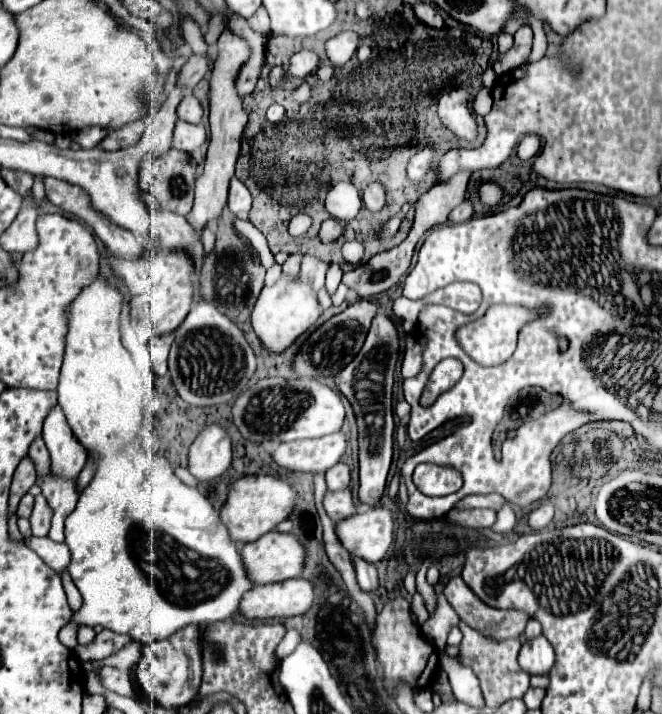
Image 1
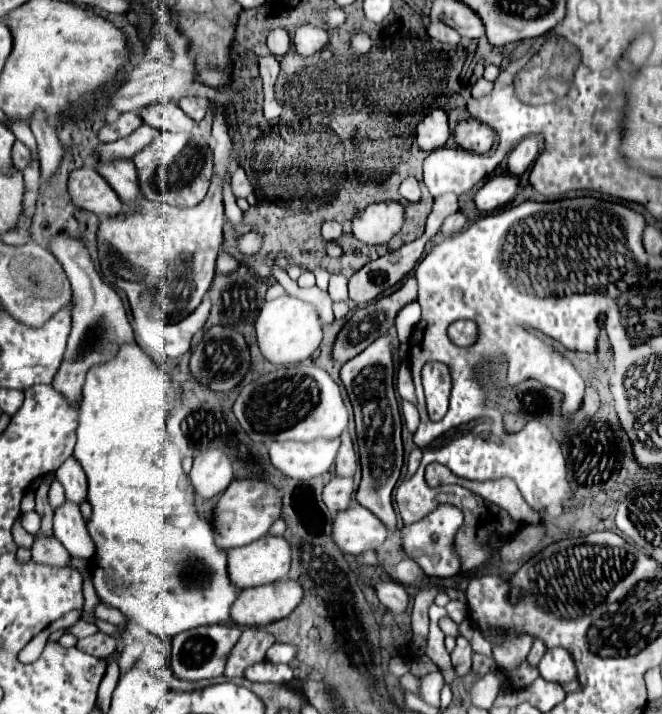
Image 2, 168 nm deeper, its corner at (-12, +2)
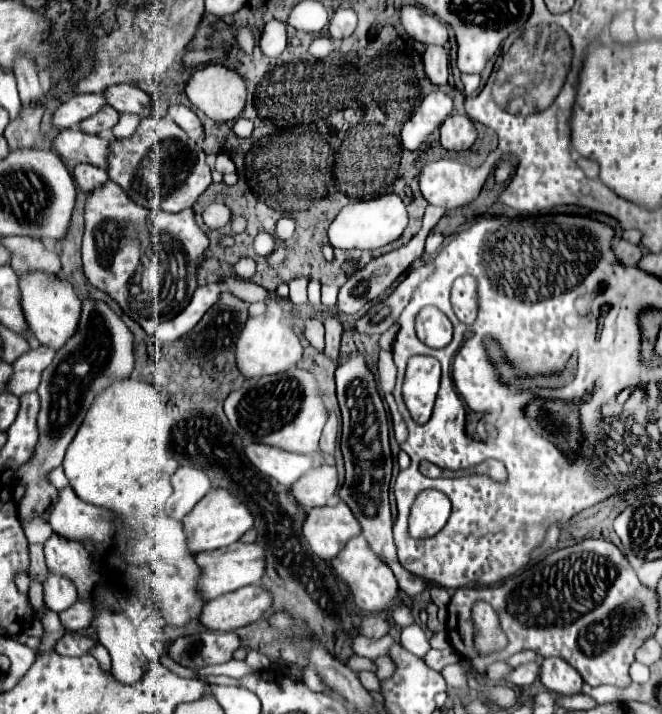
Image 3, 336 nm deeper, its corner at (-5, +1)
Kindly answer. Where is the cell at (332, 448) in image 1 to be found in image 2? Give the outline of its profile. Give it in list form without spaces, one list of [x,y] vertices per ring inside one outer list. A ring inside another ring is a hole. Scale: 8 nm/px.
[[[340,438],[312,440],[312,442],[272,442],[268,452],[272,464],[294,480],[310,480],[330,472]]]

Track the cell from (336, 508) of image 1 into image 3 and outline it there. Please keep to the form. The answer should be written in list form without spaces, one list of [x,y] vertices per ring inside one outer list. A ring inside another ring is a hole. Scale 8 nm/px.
[[[319,465],[309,469],[289,487],[289,493],[303,509],[323,507],[335,491],[337,491],[337,471],[331,465]]]

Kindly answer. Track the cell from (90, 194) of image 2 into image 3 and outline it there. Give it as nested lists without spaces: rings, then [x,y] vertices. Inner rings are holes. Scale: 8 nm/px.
[[[77,163],[75,169],[73,169],[73,177],[75,177],[77,185],[79,185],[85,193],[93,191],[93,187],[103,185],[103,183],[109,179],[105,169],[95,167],[95,165],[89,165],[89,163]]]

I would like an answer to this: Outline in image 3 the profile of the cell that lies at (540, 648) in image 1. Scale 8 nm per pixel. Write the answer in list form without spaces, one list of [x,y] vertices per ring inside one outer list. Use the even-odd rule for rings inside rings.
[[[557,657],[543,659],[541,663],[541,675],[539,679],[543,685],[559,695],[577,695],[583,689],[583,679],[567,661],[561,661]]]

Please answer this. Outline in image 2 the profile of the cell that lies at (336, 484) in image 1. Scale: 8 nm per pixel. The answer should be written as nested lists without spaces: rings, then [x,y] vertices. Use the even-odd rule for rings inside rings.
[[[344,432],[340,436],[340,440],[342,440],[342,446],[340,446],[340,452],[336,456],[336,476],[352,478],[356,472],[356,466],[358,466],[354,444],[352,444],[352,438],[348,432]]]

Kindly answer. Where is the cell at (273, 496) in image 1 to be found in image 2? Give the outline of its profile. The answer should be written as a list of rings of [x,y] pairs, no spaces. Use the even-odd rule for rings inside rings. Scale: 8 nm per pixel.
[[[234,480],[226,492],[220,496],[216,510],[214,510],[214,528],[220,538],[216,538],[216,544],[220,548],[236,548],[236,546],[246,546],[262,536],[268,534],[270,526],[282,516],[282,500],[284,492],[274,488],[268,482],[260,480]]]

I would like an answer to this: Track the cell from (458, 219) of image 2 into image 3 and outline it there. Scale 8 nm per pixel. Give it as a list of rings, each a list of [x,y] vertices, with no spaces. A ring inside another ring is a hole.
[[[437,231],[429,233],[427,245],[425,245],[425,253],[427,253],[427,255],[433,255],[433,253],[441,247],[441,243],[443,243],[443,235],[441,235],[441,233],[437,233]]]

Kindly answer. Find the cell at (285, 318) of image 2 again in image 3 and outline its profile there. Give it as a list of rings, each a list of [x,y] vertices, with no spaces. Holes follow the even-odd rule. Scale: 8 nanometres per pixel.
[[[269,301],[267,311],[263,315],[249,319],[235,345],[235,363],[237,363],[239,373],[245,379],[273,375],[273,373],[285,373],[301,359],[301,355],[303,355],[303,347],[293,331],[293,327],[287,325],[285,311],[279,301]]]

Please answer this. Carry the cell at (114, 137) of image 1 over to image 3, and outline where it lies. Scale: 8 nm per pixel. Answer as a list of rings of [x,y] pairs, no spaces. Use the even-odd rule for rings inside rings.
[[[105,105],[95,115],[83,119],[81,129],[89,135],[99,135],[101,131],[105,131],[105,135],[107,135],[117,121],[119,121],[119,113],[111,105]]]

